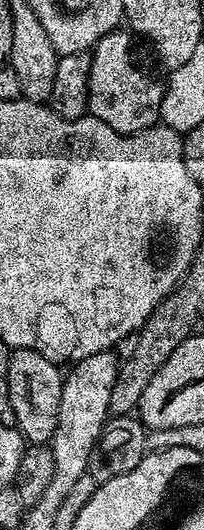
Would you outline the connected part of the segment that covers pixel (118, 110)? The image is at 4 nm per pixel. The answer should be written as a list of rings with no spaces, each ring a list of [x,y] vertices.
[[[117,27],[111,33],[105,35],[99,43],[91,50],[92,67],[90,79],[88,80],[88,113],[97,117],[106,127],[110,127],[119,133],[140,133],[143,129],[151,129],[160,121],[160,108],[164,99],[165,86],[160,85],[148,73],[143,73],[138,66],[132,62],[132,41],[123,28]]]

